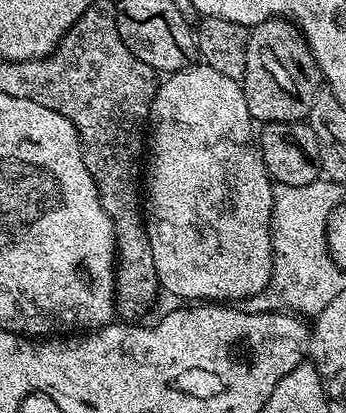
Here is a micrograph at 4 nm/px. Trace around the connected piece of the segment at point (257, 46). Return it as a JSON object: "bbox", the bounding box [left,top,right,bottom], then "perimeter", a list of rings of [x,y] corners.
{"bbox":[240,17,324,122],"perimeter":[[[273,17],[249,30],[248,63],[240,82],[248,111],[255,122],[306,121],[312,103],[323,88],[324,78],[306,42],[293,21]]]}

